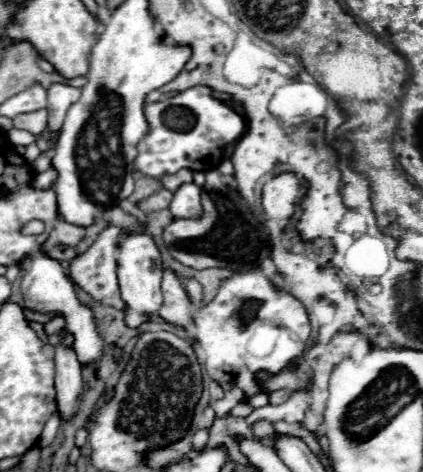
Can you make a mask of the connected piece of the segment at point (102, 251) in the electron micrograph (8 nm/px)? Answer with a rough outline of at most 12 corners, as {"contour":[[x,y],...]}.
{"contour":[[106,226],[70,264],[94,300],[124,310],[116,280],[120,228]]}

